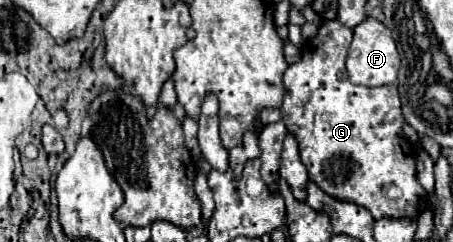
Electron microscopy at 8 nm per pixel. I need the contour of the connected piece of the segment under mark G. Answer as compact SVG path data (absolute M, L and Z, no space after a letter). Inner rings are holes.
M339 20L323 22L317 36L305 44L301 60L285 70L285 100L281 106L281 116L287 130L299 142L301 162L307 168L309 180L313 180L325 194L337 196L337 200L353 200L367 208L375 220L381 218L417 218L427 208L427 192L417 180L415 172L415 150L401 136L403 114L397 86L381 86L377 92L371 88L355 86L349 82L345 72L345 58L349 44L353 40L353 30Z

